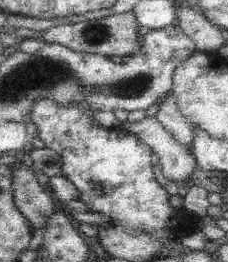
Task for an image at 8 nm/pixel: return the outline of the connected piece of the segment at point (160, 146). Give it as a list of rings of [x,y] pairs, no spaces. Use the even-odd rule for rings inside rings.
[[[155,116],[137,122],[123,122],[119,131],[131,133],[145,141],[158,154],[164,177],[170,181],[182,183],[197,167],[193,147],[174,139]]]

